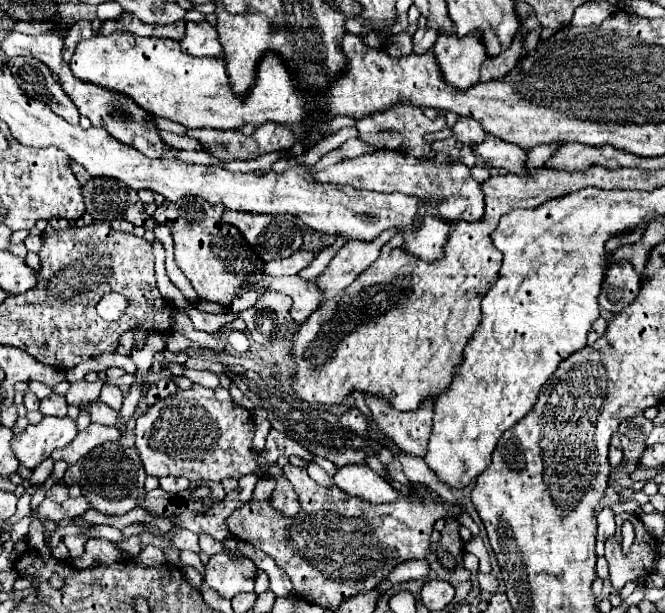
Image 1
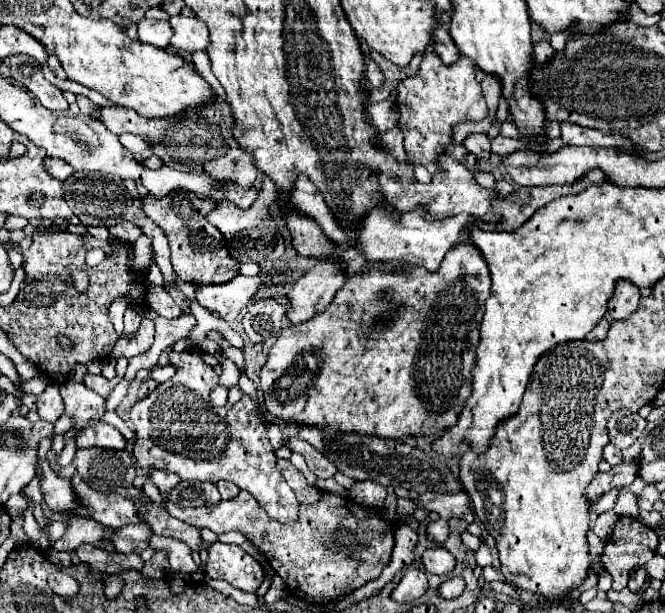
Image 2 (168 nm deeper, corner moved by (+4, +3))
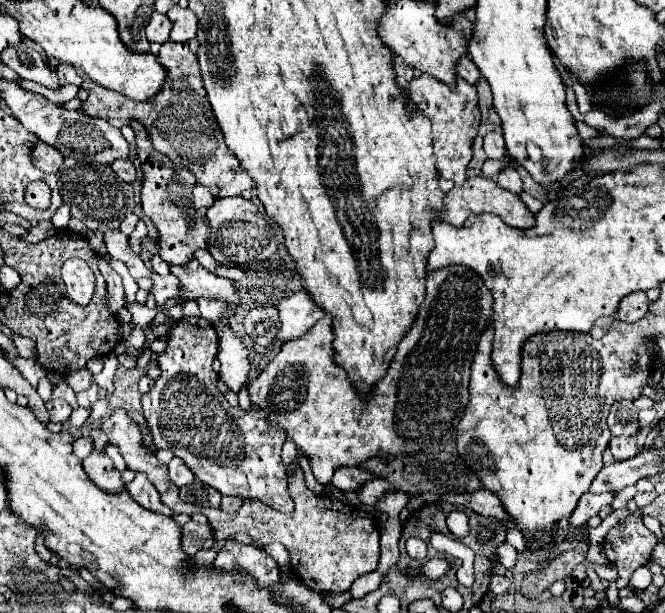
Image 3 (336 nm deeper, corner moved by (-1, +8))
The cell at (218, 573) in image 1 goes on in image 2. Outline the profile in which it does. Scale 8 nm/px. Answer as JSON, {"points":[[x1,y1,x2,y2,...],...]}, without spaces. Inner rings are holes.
{"points":[[216,541,210,545,208,555,210,557,204,565,204,571,212,579,224,579,232,587,246,593,254,593,264,581,262,565,254,557,250,557,240,545]]}

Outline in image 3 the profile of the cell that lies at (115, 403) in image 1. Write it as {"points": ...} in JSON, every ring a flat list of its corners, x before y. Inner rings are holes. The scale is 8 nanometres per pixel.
{"points":[[83,368,83,370,77,370,77,372,69,374,65,380,73,388,73,392,81,392,81,390,87,390,91,386,91,376,93,374,87,368]]}

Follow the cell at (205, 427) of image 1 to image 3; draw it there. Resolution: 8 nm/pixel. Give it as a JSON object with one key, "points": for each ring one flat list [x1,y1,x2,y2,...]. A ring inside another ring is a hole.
{"points":[[187,316,171,326,167,348,157,358,161,376,141,398,155,446,173,450,201,482,221,494,241,500,255,498,277,512,291,514,293,500,289,498,287,472,281,462,285,432,271,426,263,410,233,408,225,400,217,390,217,372,213,370,217,352,219,338,209,320]]}

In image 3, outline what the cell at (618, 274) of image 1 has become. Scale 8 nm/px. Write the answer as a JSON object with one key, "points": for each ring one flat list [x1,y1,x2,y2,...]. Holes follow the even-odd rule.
{"points":[[633,292,621,300,617,318,623,322,637,322,647,314,647,308,649,308,649,300,645,292]]}

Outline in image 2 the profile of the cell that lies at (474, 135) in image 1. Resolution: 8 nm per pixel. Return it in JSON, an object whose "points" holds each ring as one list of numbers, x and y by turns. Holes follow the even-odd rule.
{"points":[[472,133,472,135,468,135,464,139,464,147,470,153,478,155,478,159,488,159,488,155,490,155,490,139,484,133]]}

